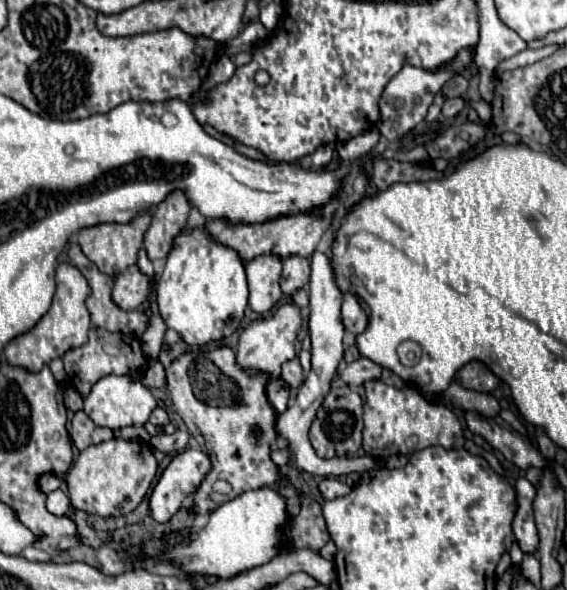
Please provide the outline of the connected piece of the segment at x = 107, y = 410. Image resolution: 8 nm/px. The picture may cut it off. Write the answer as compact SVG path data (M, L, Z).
M104 376L84 398L84 412L90 416L90 420L110 430L120 430L124 426L144 426L154 408L156 398L152 396L152 392L132 376Z

